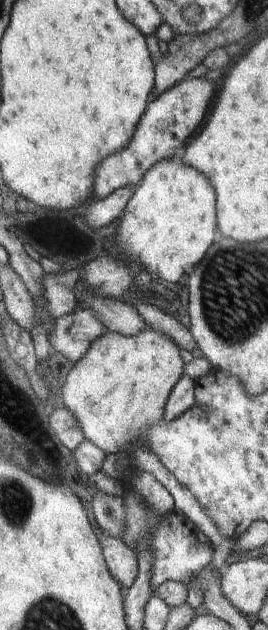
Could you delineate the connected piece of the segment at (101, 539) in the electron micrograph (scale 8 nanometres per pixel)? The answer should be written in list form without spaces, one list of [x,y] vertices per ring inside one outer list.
[[[98,532],[96,538],[108,572],[123,590],[127,589],[137,573],[135,553],[122,540],[109,537],[103,532]]]

